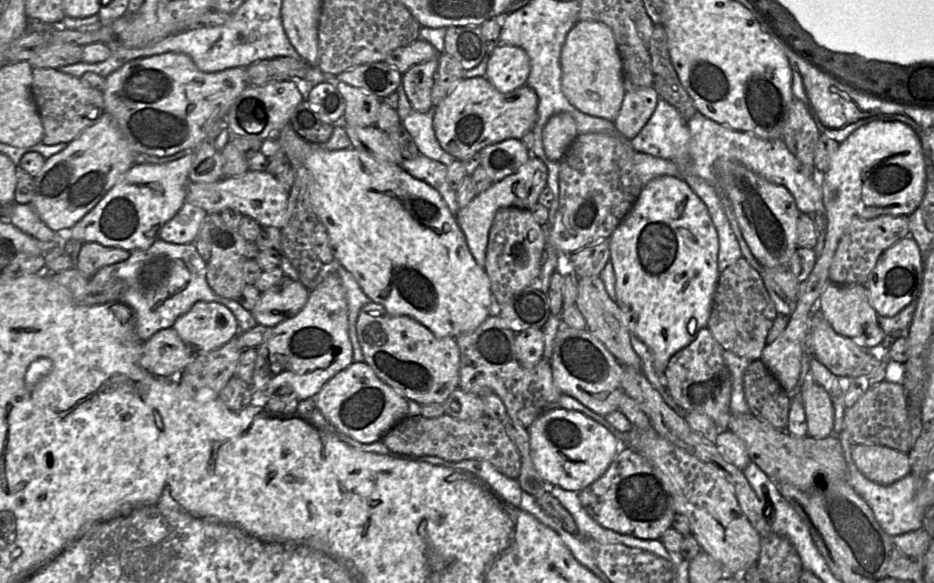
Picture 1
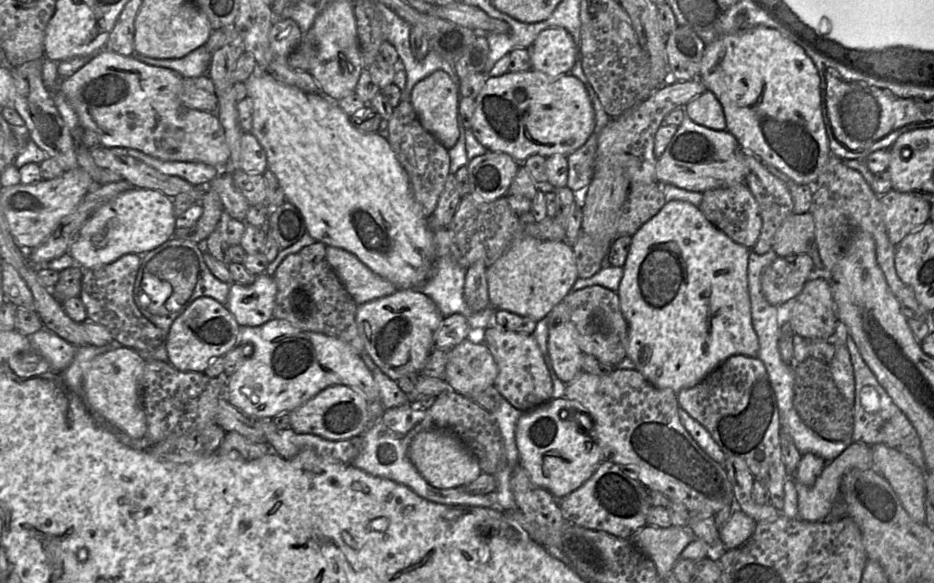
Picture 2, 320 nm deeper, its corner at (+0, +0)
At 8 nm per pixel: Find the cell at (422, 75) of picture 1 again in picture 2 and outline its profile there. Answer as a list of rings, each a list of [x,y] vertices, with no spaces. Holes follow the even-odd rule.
[[[437,70],[420,80],[411,92],[410,102],[421,125],[446,149],[453,148],[459,140],[458,106],[460,98],[458,86],[442,70]]]

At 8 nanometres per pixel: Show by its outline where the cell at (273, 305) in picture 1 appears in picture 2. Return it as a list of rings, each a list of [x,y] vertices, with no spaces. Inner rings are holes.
[[[260,274],[250,285],[230,284],[226,308],[241,326],[261,326],[273,318],[277,295],[274,277]]]

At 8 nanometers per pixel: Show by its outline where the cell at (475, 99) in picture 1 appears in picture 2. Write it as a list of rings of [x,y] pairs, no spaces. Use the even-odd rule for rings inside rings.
[[[529,69],[488,77],[475,99],[471,130],[489,152],[503,152],[523,164],[532,155],[569,156],[581,148],[595,129],[595,111],[588,92],[571,74],[549,76]]]

